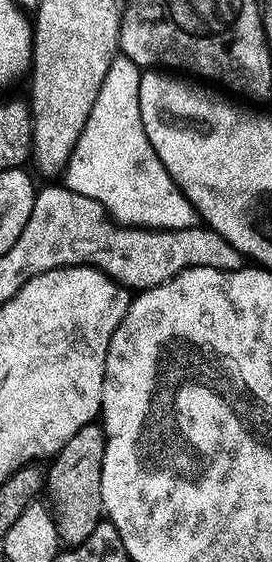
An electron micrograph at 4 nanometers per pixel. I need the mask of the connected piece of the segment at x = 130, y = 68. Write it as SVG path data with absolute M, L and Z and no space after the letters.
M121 53L109 65L81 137L63 174L64 186L92 197L120 226L187 229L200 226L199 212L169 177L141 123L142 70Z

